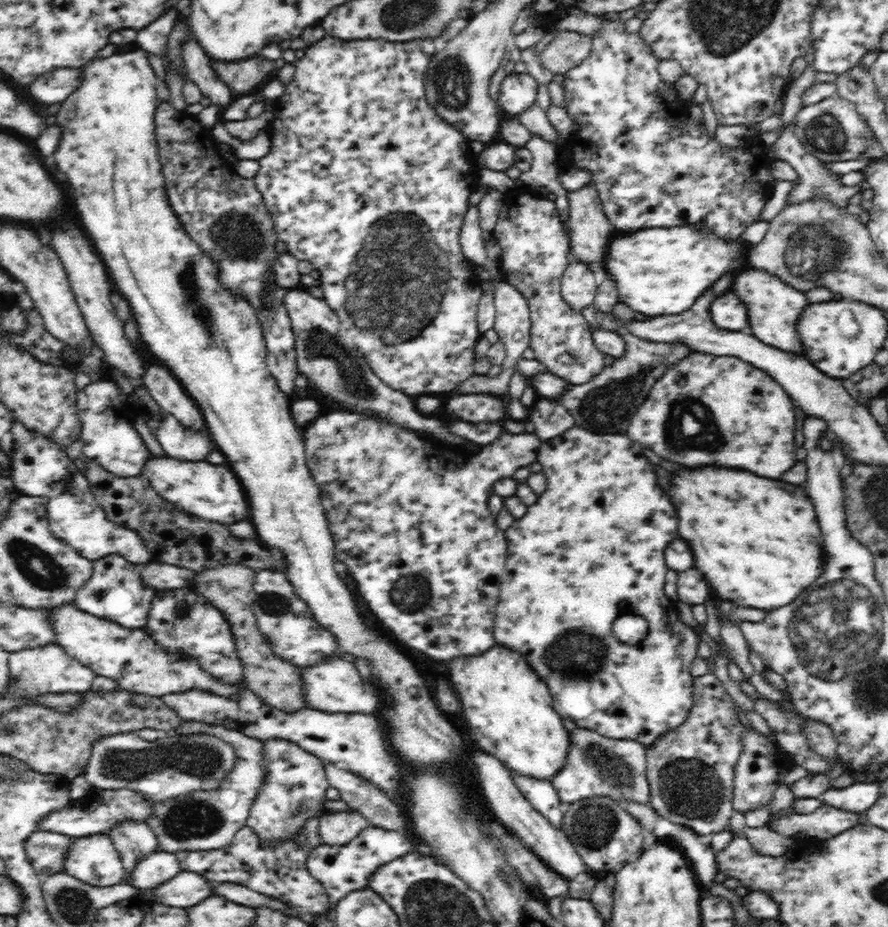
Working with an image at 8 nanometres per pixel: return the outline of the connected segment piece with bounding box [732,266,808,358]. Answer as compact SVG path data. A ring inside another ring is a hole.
M747 266L733 275L732 292L742 292L742 296L750 300L749 332L764 344L808 358L805 345L800 344L800 338L796 334L796 320L800 318L804 306L808 306L805 293L754 267Z

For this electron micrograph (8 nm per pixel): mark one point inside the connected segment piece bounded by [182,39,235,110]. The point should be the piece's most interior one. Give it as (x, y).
(198, 66)

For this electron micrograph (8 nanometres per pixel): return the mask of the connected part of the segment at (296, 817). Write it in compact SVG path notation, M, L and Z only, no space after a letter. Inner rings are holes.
M268 739L261 741L261 744L264 744L264 761L269 774L262 786L262 792L257 796L249 812L247 826L258 835L262 846L276 848L280 844L294 842L298 836L302 836L306 820L320 819L326 814L320 802L326 799L325 794L330 786L325 767L322 766L323 762L296 743Z

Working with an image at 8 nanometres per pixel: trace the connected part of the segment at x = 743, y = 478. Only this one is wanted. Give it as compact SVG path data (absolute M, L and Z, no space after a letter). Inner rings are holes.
M682 468L671 480L672 484L666 492L678 510L679 537L682 536L690 544L694 566L723 600L731 600L746 608L773 611L790 604L820 576L824 556L816 546L810 548L810 540L818 536L814 508L796 486L730 468L702 468L702 472Z

